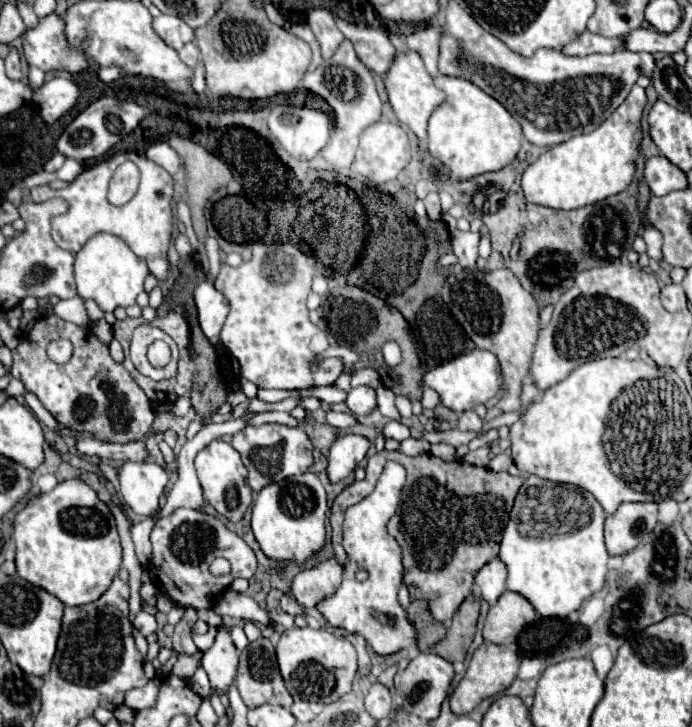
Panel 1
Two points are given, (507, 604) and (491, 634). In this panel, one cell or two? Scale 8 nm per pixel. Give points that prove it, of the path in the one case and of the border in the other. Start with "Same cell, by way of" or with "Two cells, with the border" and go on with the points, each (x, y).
Same cell, by way of (501, 620)

